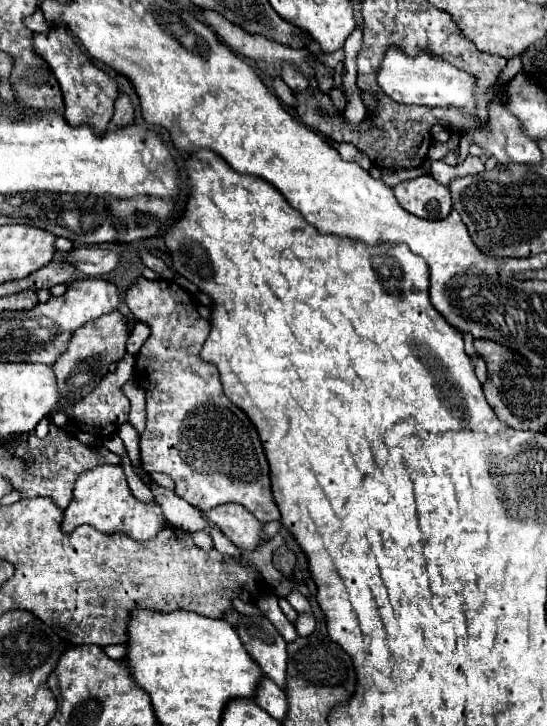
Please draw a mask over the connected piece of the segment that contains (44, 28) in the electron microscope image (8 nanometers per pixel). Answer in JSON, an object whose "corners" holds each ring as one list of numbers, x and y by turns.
{"corners":[[36,10,32,16,24,18,24,26,26,26,28,30,32,30,32,32,48,32,48,30,50,30,50,26,48,26,42,10]]}

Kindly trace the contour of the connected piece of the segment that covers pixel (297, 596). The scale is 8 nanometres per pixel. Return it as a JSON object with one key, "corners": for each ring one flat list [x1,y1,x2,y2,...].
{"corners":[[292,590,292,592,286,596,286,600,290,602,290,606,292,606,298,614,312,614,312,604,308,602,308,598,306,598,302,592]]}

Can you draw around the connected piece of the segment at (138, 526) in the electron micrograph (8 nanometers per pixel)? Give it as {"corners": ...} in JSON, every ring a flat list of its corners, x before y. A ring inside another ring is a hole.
{"corners":[[102,464,78,478,74,484,74,500,64,510,62,528,66,532,82,524,90,524,102,532,124,532,134,540,150,540,164,530,166,518,158,502,142,502,132,494,122,464]]}

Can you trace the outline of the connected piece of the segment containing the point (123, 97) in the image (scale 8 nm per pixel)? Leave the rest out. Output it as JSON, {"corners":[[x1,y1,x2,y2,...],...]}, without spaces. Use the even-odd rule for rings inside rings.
{"corners":[[122,92,114,104,114,116,112,116,112,124,114,126,128,126,134,122,134,104,130,100,130,96,126,92]]}

